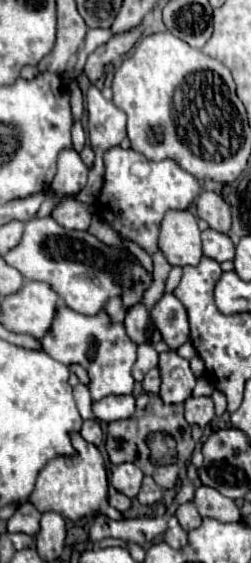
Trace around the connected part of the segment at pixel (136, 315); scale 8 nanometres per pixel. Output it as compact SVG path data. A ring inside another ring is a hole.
M136 305L136 307L132 307L132 309L126 313L124 329L126 329L126 335L130 337L130 341L134 341L136 345L146 341L146 337L144 337L146 319L148 319L148 311L146 311L144 305Z

